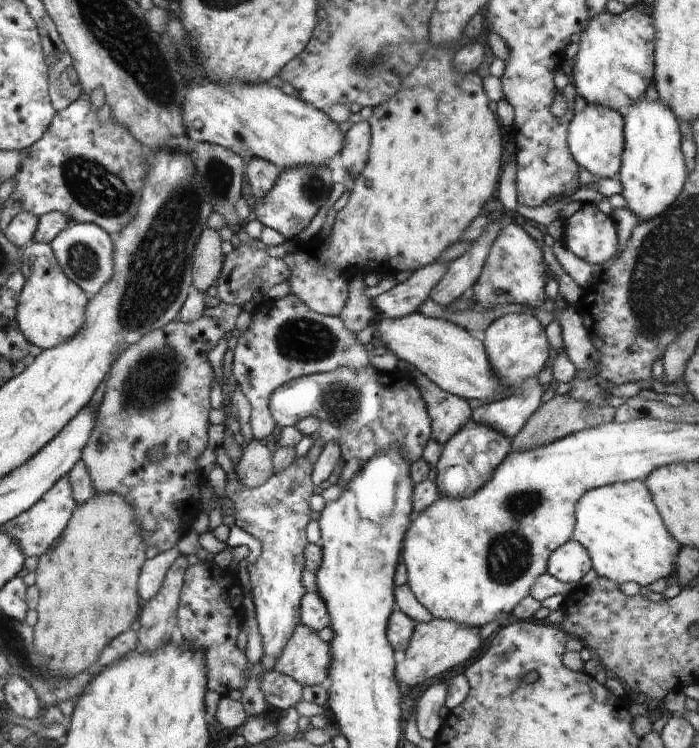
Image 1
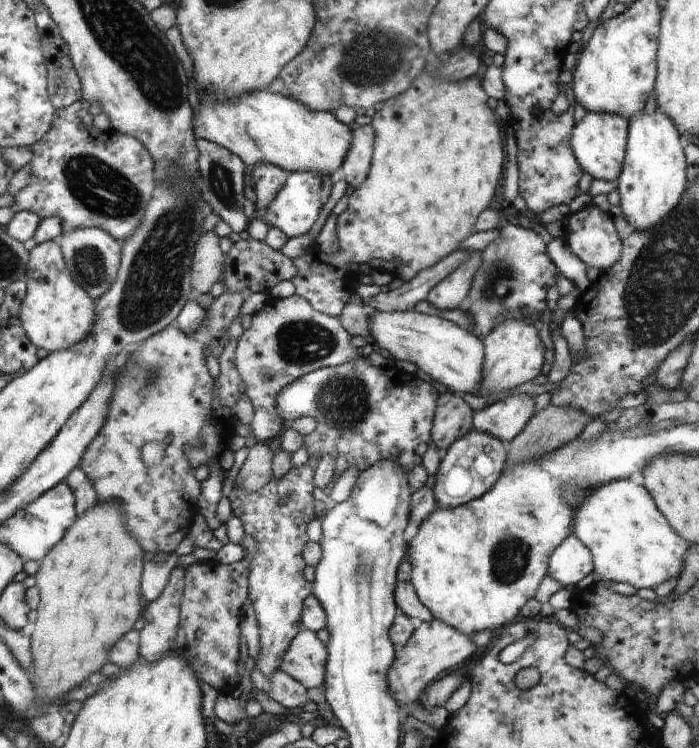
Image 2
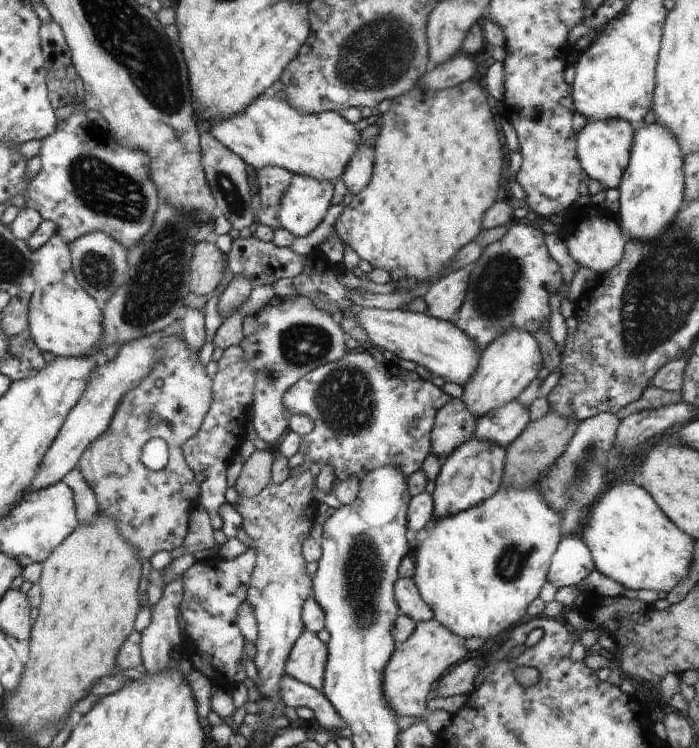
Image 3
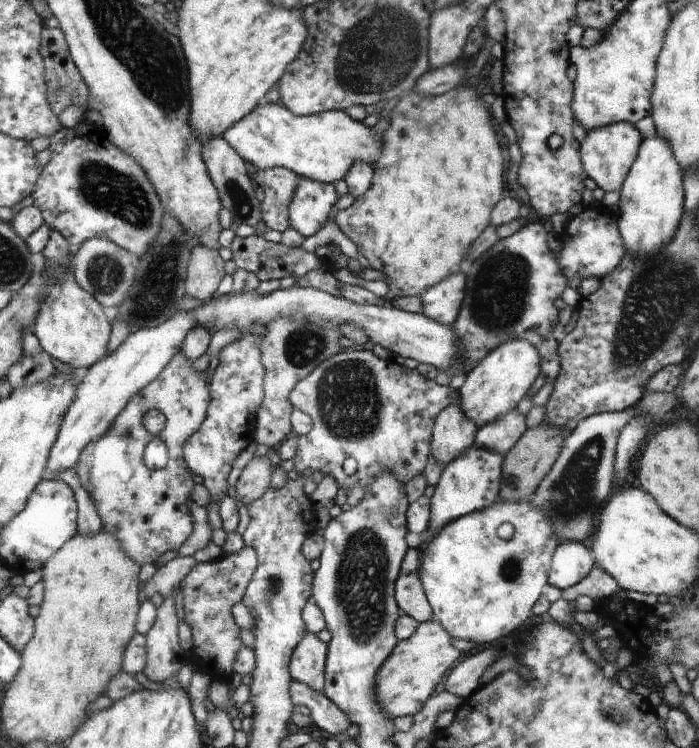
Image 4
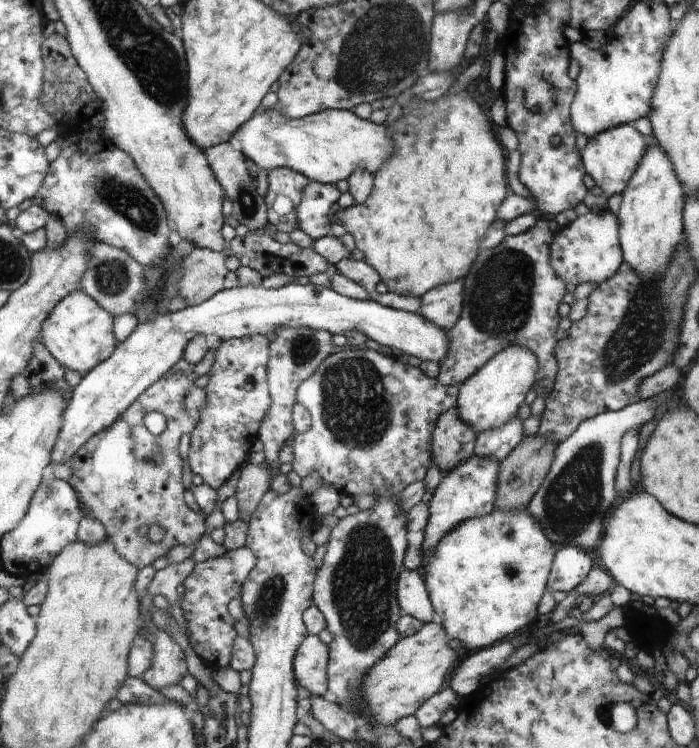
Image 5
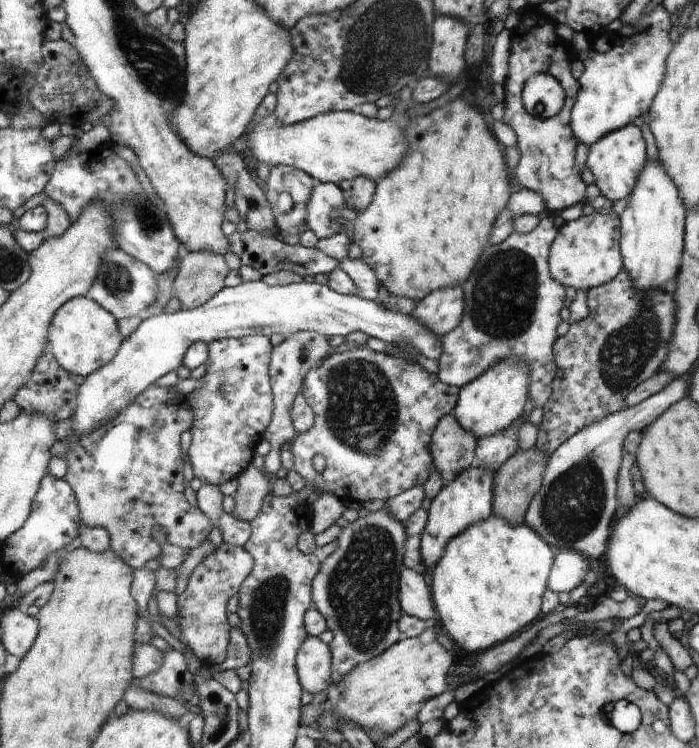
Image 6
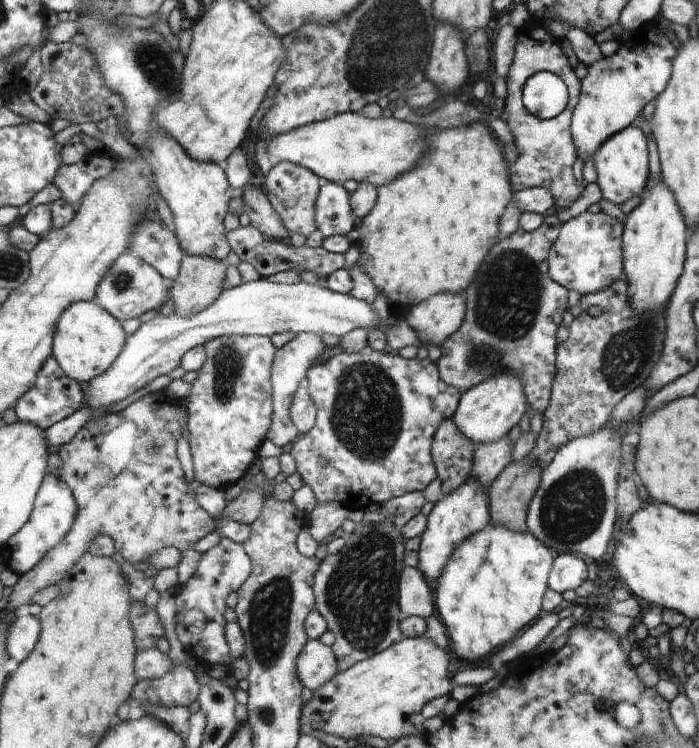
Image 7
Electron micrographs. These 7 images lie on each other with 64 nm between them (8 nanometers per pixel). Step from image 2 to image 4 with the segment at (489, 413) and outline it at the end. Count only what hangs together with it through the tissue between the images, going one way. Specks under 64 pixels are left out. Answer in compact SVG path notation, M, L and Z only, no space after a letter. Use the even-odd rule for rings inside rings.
M515 407L494 421L484 424L476 436L476 447L494 449L502 456L527 432L526 416Z

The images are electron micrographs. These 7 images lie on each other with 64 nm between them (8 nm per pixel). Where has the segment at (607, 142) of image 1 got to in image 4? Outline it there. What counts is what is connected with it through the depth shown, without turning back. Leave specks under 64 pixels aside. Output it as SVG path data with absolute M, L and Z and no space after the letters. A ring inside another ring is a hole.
M616 122L616 124L600 126L596 130L586 132L584 140L580 143L580 156L583 157L584 168L588 176L596 182L598 187L604 192L620 191L624 179L631 171L632 164L635 163L636 156L639 155L640 144L642 144L642 136L632 124Z

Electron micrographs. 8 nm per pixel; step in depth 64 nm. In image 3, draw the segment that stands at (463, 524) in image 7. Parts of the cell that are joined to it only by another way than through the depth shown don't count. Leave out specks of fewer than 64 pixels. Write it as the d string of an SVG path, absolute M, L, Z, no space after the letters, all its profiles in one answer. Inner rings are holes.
M472 437L467 443L460 444L442 461L441 470L435 479L436 489L431 495L434 504L435 518L463 512L476 504L484 503L502 486L507 452L502 445L494 441L479 440Z

